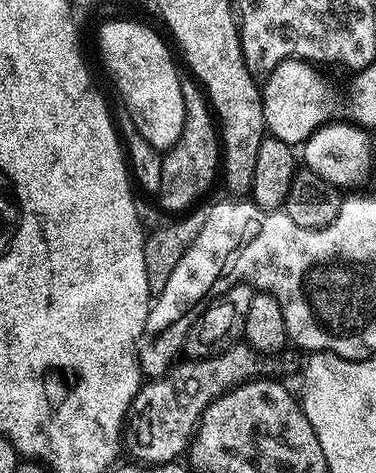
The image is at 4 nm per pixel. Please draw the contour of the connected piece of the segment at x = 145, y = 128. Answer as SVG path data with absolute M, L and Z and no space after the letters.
M108 21L100 29L100 57L124 100L123 108L132 116L134 127L138 127L142 139L161 151L178 143L178 135L182 135L182 123L186 119L180 86L182 73L176 70L173 50L165 41L140 21Z

